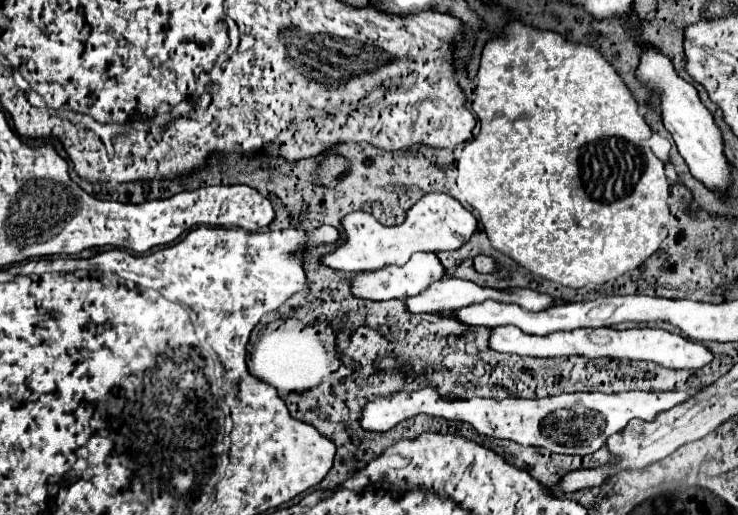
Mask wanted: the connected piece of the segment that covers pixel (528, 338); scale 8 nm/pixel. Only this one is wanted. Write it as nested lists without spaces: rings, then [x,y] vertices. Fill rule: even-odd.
[[[515,325],[495,327],[489,333],[489,347],[499,353],[515,353],[529,357],[561,357],[561,355],[585,355],[585,357],[617,357],[617,359],[633,359],[633,361],[655,361],[669,369],[701,369],[713,361],[713,353],[699,341],[691,341],[677,333],[659,329],[659,327],[643,327],[643,329],[627,329],[615,331],[609,327],[601,329],[573,329],[559,331],[549,335],[527,335]]]

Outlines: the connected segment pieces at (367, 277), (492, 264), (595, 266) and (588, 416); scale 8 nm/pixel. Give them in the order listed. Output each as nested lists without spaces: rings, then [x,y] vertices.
[[[415,253],[405,265],[385,265],[383,269],[357,273],[351,279],[351,293],[359,299],[369,301],[387,301],[387,299],[407,299],[411,295],[421,293],[433,281],[443,279],[443,265],[439,263],[435,253]]]
[[[477,255],[475,261],[473,261],[473,267],[477,269],[477,273],[493,273],[493,271],[499,271],[499,265],[493,257],[489,255]]]
[[[509,21],[505,25],[503,35],[493,37],[485,43],[481,51],[481,63],[477,71],[477,89],[473,111],[481,125],[481,131],[475,139],[463,145],[461,157],[457,161],[457,187],[461,197],[479,213],[479,221],[485,227],[485,233],[491,245],[521,263],[531,273],[545,277],[549,281],[561,283],[571,289],[603,285],[631,269],[637,269],[645,259],[649,259],[667,237],[669,225],[669,183],[665,177],[663,161],[659,161],[651,147],[651,127],[639,115],[639,105],[619,73],[615,73],[609,61],[603,61],[595,49],[587,49],[587,45],[571,45],[571,41],[563,41],[559,33],[549,33],[549,29],[531,29],[531,25],[523,25],[523,21]]]
[[[425,387],[425,389],[419,389],[419,391],[413,391],[413,393],[405,393],[405,391],[399,391],[399,393],[391,393],[389,397],[375,397],[373,401],[369,401],[369,403],[365,403],[363,405],[363,417],[361,417],[361,427],[365,429],[365,431],[375,431],[375,433],[383,433],[383,431],[389,431],[389,429],[393,429],[397,423],[401,423],[401,421],[405,421],[405,419],[411,419],[411,417],[415,417],[415,415],[421,415],[421,413],[425,413],[425,415],[433,415],[433,417],[443,417],[443,419],[451,419],[451,421],[465,421],[465,423],[469,423],[469,425],[473,425],[481,435],[487,435],[487,437],[495,437],[495,439],[509,439],[509,441],[515,441],[515,443],[521,443],[521,445],[535,445],[535,447],[545,447],[545,449],[549,449],[549,451],[553,451],[553,453],[563,453],[563,455],[589,455],[589,453],[595,453],[595,451],[599,451],[605,443],[607,443],[607,437],[611,437],[613,433],[619,433],[619,431],[623,431],[625,427],[627,427],[627,423],[631,421],[631,419],[643,419],[643,421],[655,421],[655,417],[659,415],[659,413],[663,413],[663,411],[667,411],[667,409],[671,409],[671,407],[675,407],[675,405],[681,405],[683,401],[689,401],[691,397],[695,397],[699,391],[703,391],[705,387],[701,387],[701,389],[687,389],[687,391],[629,391],[629,393],[613,393],[613,395],[607,395],[607,393],[561,393],[561,395],[555,395],[555,397],[545,397],[545,399],[517,399],[517,397],[509,397],[509,399],[503,399],[503,401],[497,401],[497,399],[483,399],[483,397],[473,397],[473,399],[445,399],[445,397],[441,397],[433,387]]]

